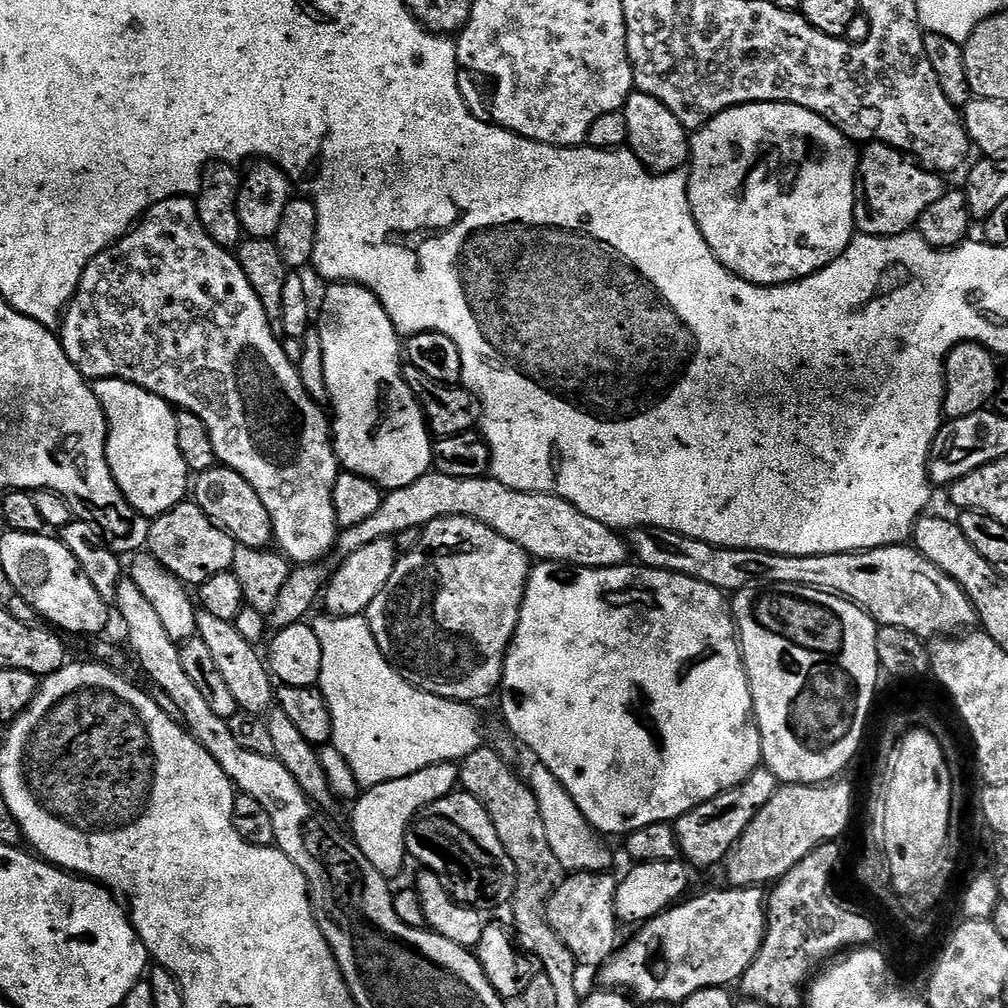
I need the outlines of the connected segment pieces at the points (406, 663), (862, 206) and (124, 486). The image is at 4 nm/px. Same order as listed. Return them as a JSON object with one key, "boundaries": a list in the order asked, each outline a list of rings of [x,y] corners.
{"boundaries":[[[[451,516],[450,518],[435,520],[427,524],[421,531],[418,546],[414,546],[412,552],[405,552],[397,559],[394,574],[390,574],[390,582],[386,582],[386,586],[382,586],[382,590],[378,590],[378,598],[374,598],[374,602],[370,602],[366,613],[368,629],[372,631],[372,637],[380,653],[392,663],[392,668],[397,674],[406,678],[406,682],[422,689],[423,692],[429,692],[447,700],[461,702],[480,700],[483,696],[490,695],[491,692],[493,695],[500,687],[500,679],[504,673],[504,659],[518,626],[518,618],[524,601],[524,591],[528,585],[529,571],[530,557],[527,552],[522,550],[522,546],[514,546],[514,542],[510,542],[510,538],[502,538],[502,534],[490,530],[490,526],[465,516]]],[[[868,142],[863,145],[856,162],[856,201],[854,218],[857,233],[865,236],[897,236],[913,231],[922,213],[938,202],[946,191],[941,177],[928,171],[915,159],[909,158],[889,144]]],[[[97,380],[94,387],[108,420],[108,465],[126,502],[149,518],[169,512],[175,504],[185,503],[184,495],[190,492],[190,473],[178,450],[173,405],[125,380]]]]}

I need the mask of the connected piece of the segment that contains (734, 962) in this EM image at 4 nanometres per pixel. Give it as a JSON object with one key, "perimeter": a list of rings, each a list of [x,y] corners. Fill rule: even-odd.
{"perimeter":[[[724,886],[721,892],[704,892],[693,900],[677,902],[671,908],[658,914],[653,920],[635,929],[633,940],[623,941],[622,946],[608,957],[605,964],[599,965],[599,983],[613,990],[627,990],[637,1001],[653,1000],[656,1004],[683,1005],[698,990],[732,986],[760,952],[764,941],[766,923],[766,896],[759,887],[733,888]]]}

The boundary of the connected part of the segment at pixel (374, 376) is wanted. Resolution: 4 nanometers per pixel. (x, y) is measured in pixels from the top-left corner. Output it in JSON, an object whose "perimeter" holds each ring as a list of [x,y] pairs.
{"perimeter":[[[332,282],[327,285],[328,293],[324,296],[324,301],[318,304],[318,331],[322,342],[322,354],[324,355],[324,365],[326,366],[326,386],[328,387],[328,400],[333,404],[332,412],[330,408],[330,427],[332,430],[332,446],[336,450],[336,459],[343,471],[353,472],[362,478],[370,478],[381,489],[391,490],[410,486],[418,478],[422,478],[432,468],[432,446],[433,437],[430,435],[423,408],[420,407],[416,395],[412,392],[412,387],[408,385],[405,369],[400,369],[402,364],[402,337],[396,331],[394,322],[390,322],[390,314],[382,306],[382,302],[370,290],[366,290],[361,284],[349,284],[347,282]]]}

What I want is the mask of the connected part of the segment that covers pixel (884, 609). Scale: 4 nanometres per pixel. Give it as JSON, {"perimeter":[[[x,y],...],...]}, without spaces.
{"perimeter":[[[633,528],[626,539],[631,555],[643,567],[686,574],[686,578],[698,578],[698,582],[706,582],[706,586],[714,586],[725,594],[774,586],[813,588],[858,605],[877,625],[898,626],[921,638],[960,634],[977,623],[976,611],[967,594],[912,546],[891,544],[865,552],[791,556],[745,548],[719,548],[661,528]]]}

